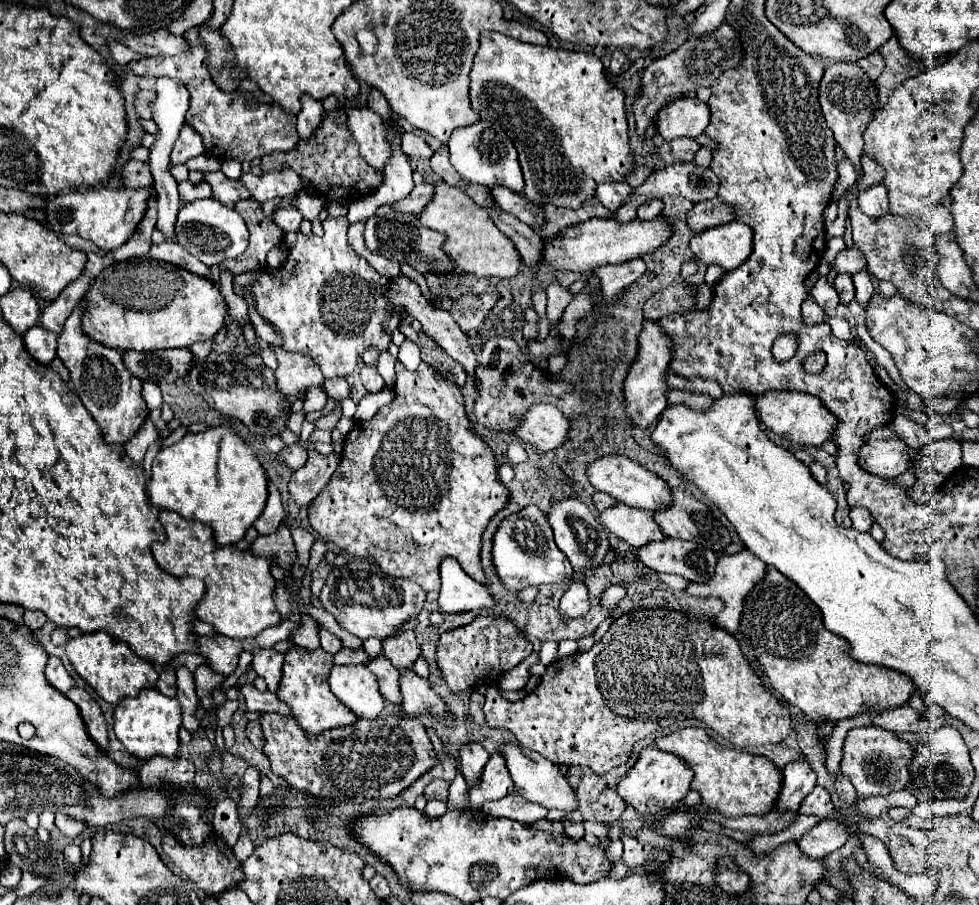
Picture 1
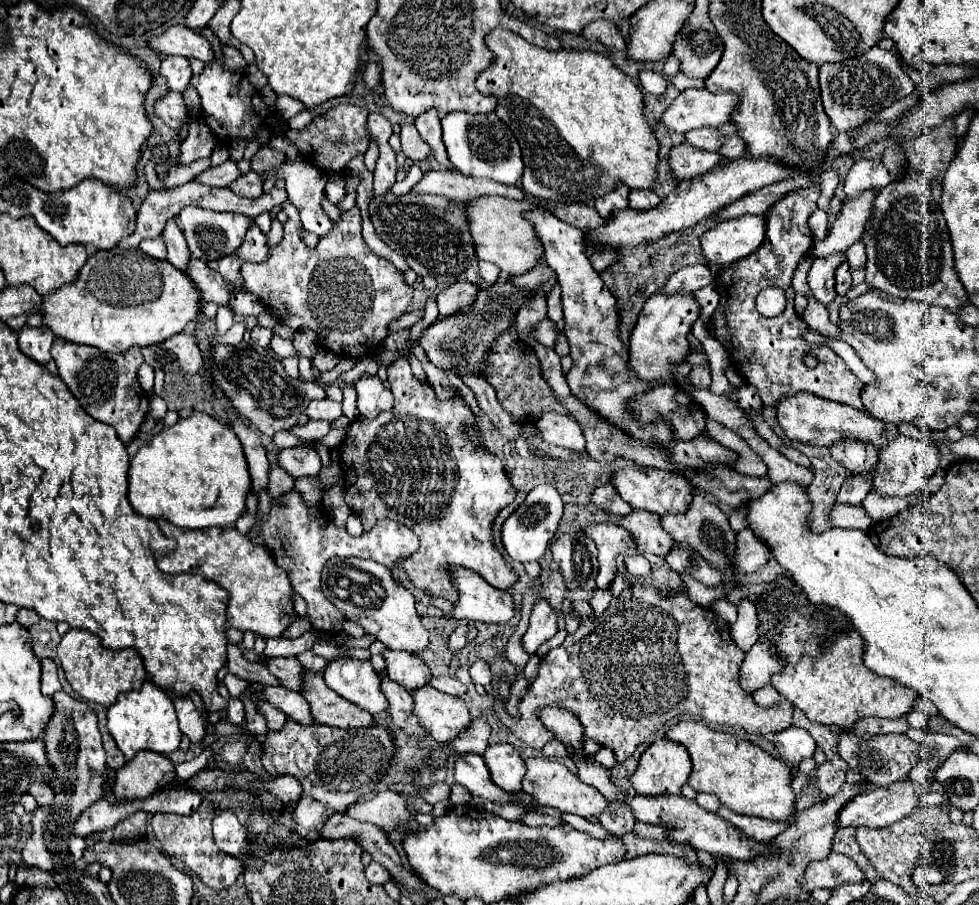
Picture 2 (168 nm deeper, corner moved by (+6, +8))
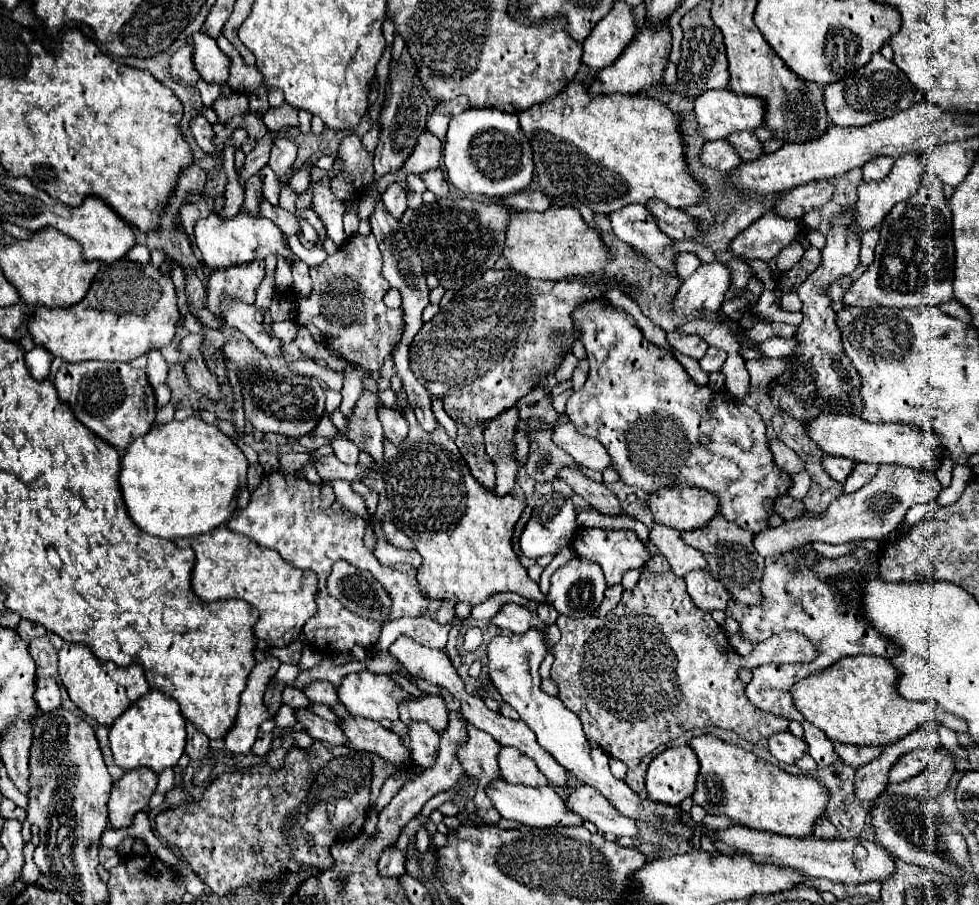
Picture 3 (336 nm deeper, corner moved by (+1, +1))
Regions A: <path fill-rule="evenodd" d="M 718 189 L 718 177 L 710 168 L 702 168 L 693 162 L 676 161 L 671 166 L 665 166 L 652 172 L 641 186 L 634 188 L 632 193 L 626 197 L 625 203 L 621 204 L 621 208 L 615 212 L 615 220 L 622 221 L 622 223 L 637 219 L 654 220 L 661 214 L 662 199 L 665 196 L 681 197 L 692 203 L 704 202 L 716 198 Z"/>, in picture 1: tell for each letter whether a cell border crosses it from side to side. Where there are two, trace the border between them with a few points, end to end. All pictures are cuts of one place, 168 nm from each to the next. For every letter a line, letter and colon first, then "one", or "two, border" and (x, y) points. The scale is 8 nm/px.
A: two, border (661, 199), (653, 198), (645, 201), (636, 211), (637, 218)

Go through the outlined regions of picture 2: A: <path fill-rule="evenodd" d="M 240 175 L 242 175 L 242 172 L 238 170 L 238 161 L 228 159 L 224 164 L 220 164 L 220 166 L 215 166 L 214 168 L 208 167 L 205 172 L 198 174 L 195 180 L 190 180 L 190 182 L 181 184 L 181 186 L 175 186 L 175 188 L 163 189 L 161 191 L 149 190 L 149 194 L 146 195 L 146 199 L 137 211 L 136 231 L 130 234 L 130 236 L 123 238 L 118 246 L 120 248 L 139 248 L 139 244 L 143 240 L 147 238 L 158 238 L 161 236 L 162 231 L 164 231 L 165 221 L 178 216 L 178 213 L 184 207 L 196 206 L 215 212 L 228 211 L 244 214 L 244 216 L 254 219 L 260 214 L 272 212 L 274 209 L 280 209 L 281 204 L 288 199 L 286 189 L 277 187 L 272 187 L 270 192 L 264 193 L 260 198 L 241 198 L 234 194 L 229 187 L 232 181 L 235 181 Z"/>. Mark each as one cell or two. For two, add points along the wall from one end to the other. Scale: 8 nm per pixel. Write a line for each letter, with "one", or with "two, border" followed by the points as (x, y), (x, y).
A: two, border (196, 179), (209, 186), (228, 187)

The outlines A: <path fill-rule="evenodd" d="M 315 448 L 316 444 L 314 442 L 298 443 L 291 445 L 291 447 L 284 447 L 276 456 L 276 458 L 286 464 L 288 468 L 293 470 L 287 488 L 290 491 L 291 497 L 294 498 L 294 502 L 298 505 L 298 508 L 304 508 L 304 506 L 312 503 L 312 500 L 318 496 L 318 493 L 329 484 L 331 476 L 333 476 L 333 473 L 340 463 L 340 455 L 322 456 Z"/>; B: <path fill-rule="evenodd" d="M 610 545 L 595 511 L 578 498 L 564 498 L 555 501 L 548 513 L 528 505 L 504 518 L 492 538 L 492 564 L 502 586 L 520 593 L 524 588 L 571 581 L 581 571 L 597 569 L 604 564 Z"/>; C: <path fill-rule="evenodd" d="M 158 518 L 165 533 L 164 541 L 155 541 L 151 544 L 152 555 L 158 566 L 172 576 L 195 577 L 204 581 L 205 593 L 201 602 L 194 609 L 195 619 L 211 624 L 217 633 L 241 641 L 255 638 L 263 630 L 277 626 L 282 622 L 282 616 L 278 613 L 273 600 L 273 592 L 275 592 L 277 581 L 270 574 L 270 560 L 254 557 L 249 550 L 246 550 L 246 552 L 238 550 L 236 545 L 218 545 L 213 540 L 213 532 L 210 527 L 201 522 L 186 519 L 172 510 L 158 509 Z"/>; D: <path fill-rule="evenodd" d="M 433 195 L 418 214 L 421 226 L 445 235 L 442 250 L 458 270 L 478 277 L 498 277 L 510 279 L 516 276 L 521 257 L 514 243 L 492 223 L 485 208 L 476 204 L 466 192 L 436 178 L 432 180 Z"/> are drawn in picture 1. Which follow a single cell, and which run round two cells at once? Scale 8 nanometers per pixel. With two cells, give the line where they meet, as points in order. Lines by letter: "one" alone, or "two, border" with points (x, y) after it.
A: two, border (302, 444), (307, 458), (303, 464), (293, 471)
B: two, border (546, 513), (545, 516), (551, 527), (555, 545), (566, 556), (576, 574)
C: one
D: one

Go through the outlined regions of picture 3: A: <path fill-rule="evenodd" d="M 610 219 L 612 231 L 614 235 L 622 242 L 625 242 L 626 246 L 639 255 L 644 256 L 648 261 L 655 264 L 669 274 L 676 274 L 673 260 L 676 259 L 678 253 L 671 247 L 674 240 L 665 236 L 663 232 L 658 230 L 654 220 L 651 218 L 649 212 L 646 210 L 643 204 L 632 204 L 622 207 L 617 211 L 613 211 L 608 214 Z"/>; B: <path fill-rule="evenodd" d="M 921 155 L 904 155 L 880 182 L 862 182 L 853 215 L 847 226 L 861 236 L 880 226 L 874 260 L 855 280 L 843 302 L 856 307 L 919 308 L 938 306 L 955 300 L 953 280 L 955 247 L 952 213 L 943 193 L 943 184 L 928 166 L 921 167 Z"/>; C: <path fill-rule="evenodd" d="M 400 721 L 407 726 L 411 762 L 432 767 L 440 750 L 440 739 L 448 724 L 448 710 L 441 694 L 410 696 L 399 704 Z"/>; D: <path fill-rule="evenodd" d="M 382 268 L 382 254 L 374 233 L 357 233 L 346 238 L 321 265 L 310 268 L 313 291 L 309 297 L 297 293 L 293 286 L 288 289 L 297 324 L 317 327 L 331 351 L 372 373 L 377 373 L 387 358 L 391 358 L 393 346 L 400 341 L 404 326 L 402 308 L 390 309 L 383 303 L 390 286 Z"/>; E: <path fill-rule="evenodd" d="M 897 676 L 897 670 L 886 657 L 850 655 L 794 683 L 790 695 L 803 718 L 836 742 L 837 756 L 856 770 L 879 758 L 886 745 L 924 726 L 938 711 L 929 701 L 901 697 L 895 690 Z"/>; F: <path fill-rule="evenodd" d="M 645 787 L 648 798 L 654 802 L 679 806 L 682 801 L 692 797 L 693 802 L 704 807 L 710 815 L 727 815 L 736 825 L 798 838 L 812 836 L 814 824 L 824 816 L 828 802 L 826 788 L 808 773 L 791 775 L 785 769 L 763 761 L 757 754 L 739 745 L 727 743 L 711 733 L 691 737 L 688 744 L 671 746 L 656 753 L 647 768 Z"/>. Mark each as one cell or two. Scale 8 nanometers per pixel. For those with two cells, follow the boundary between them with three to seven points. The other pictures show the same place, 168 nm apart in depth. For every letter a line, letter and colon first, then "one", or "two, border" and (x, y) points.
A: one
B: two, border (922, 172), (916, 191), (908, 198), (901, 200), (882, 219), (879, 223), (880, 225)
C: two, border (406, 725), (414, 719), (424, 720), (439, 734)
D: one
E: two, border (836, 743), (840, 741), (858, 745), (884, 746)
F: two, border (688, 743), (699, 765), (692, 796)

